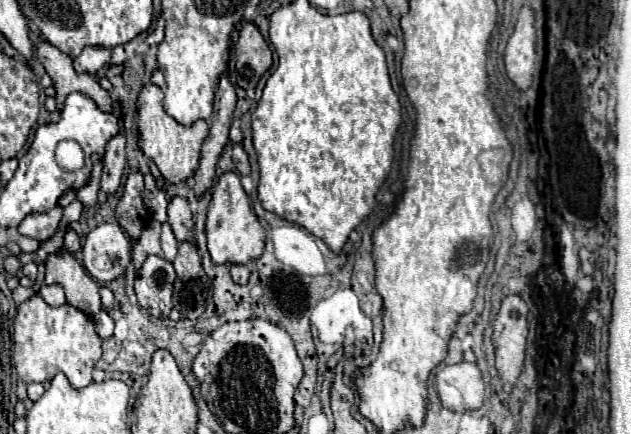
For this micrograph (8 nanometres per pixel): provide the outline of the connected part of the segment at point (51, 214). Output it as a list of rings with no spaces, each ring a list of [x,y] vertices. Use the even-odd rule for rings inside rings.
[[[56,204],[56,208],[48,210],[48,212],[42,212],[42,214],[32,214],[32,216],[26,216],[20,226],[18,226],[18,232],[22,236],[28,236],[28,238],[34,238],[38,242],[44,242],[48,238],[52,238],[56,234],[56,228],[60,224],[60,218],[62,218],[62,206]]]

